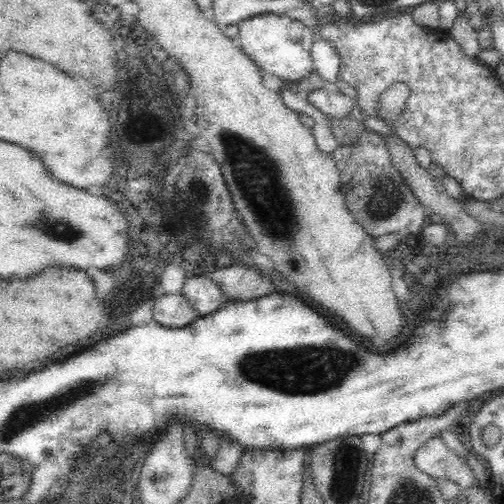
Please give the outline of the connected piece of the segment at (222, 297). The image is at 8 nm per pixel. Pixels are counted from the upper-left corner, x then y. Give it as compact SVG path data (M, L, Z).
M206 276L188 278L182 290L182 295L186 297L192 309L202 317L217 312L220 306L222 306L226 300L229 300L224 293L224 289Z

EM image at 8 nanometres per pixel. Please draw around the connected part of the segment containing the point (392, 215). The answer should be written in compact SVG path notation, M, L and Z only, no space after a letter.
M369 129L354 144L339 146L332 156L340 171L340 186L346 207L368 234L379 237L395 232L403 237L406 234L414 234L427 223L427 209L394 168L383 136Z

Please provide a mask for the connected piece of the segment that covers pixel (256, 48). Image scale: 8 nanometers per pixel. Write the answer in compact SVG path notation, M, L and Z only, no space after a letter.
M265 12L240 21L238 25L242 50L257 66L261 66L280 80L287 83L296 82L315 71L311 50L313 41L317 38L299 20L273 12Z

